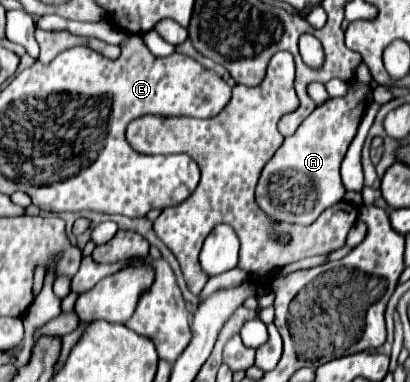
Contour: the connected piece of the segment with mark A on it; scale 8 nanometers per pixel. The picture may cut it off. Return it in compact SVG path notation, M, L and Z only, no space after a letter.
M352 79L346 85L348 93L318 105L312 113L318 113L320 119L304 119L296 133L284 139L280 149L262 169L256 185L256 203L272 221L310 225L324 209L344 199L346 189L340 181L340 163L356 137L370 91L370 85L358 79Z

